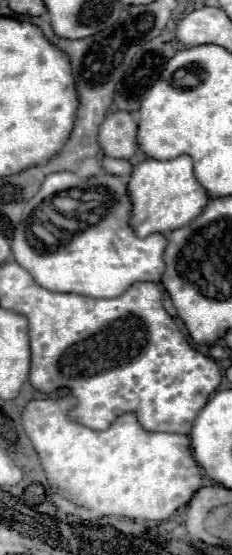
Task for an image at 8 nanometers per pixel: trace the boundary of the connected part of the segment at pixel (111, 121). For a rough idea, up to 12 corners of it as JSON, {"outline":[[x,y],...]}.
{"outline":[[110,113],[98,129],[106,157],[136,153],[136,121]]}

